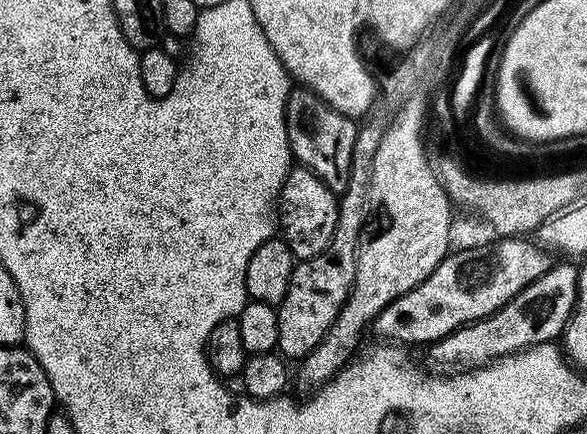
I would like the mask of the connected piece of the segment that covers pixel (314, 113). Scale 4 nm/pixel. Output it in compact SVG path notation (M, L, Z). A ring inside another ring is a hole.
M298 87L289 95L287 135L293 158L301 166L311 169L337 195L343 194L349 186L354 141L357 139L358 131L357 122L351 116L339 113L309 89Z

